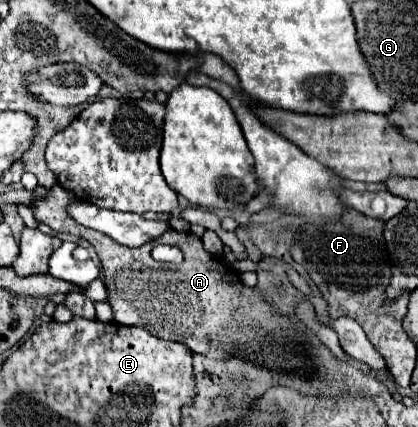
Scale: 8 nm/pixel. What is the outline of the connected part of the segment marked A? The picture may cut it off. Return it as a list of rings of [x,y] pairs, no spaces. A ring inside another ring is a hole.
[[[55,185],[51,187],[49,197],[35,199],[31,209],[35,219],[49,225],[53,231],[83,237],[95,247],[101,261],[113,319],[117,323],[143,327],[159,339],[179,341],[193,353],[205,355],[209,359],[239,357],[271,371],[297,371],[299,377],[313,375],[313,359],[303,349],[307,343],[297,337],[297,327],[287,317],[279,315],[257,289],[245,287],[239,279],[239,273],[231,265],[225,261],[221,263],[221,257],[207,253],[197,235],[191,231],[179,233],[169,229],[157,241],[145,243],[143,247],[119,247],[119,243],[107,239],[103,233],[75,223],[65,211],[71,201],[73,193]],[[161,243],[177,245],[185,255],[183,263],[175,265],[155,261],[151,257],[151,249]]]

